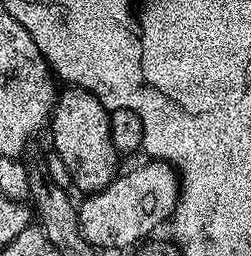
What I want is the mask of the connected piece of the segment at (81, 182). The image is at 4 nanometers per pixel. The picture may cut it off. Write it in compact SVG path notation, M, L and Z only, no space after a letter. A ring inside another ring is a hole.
M66 85L58 93L53 103L51 115L51 130L53 126L52 153L63 164L69 173L70 183L81 192L96 192L111 184L119 173L117 161L119 155L115 144L111 144L109 131L109 111L90 90L78 86ZM65 89L65 90L64 90Z

